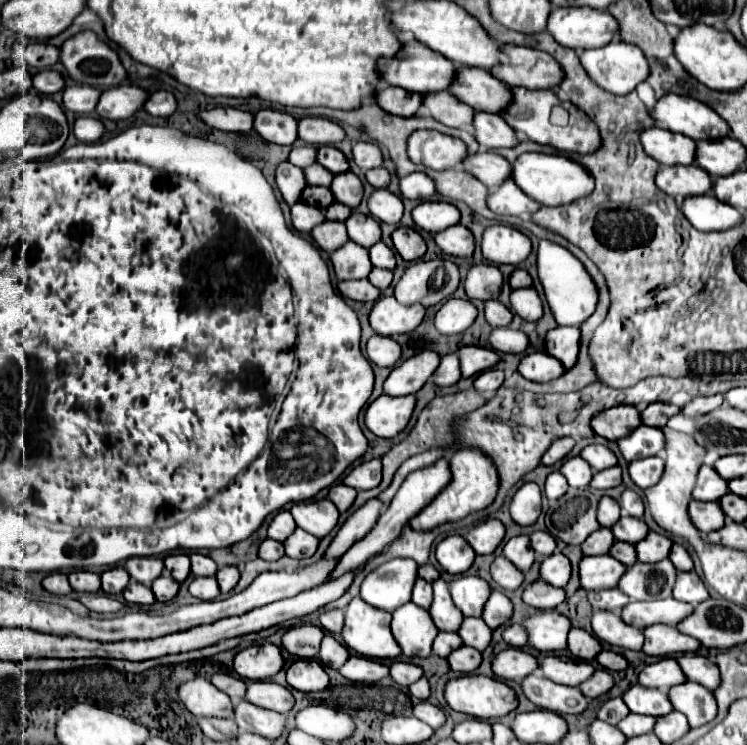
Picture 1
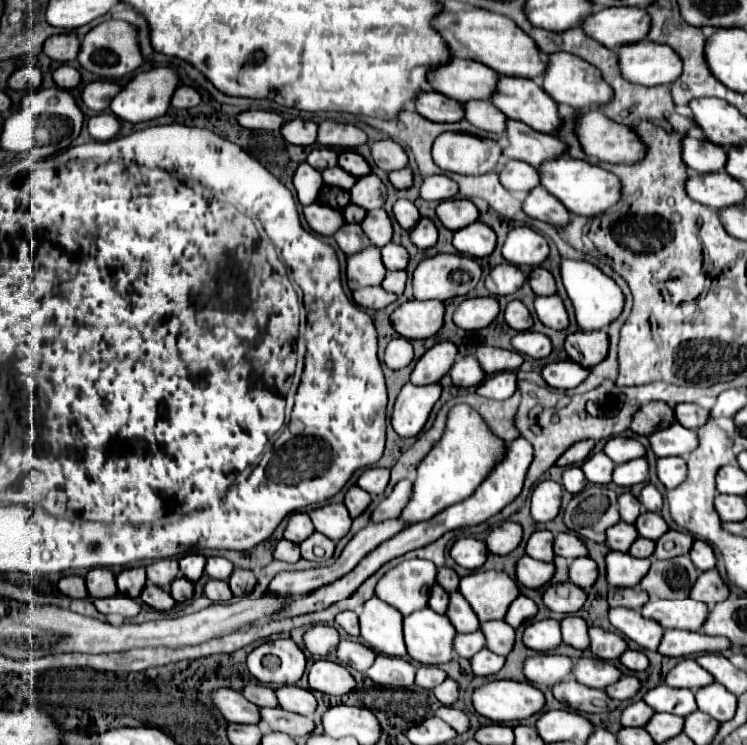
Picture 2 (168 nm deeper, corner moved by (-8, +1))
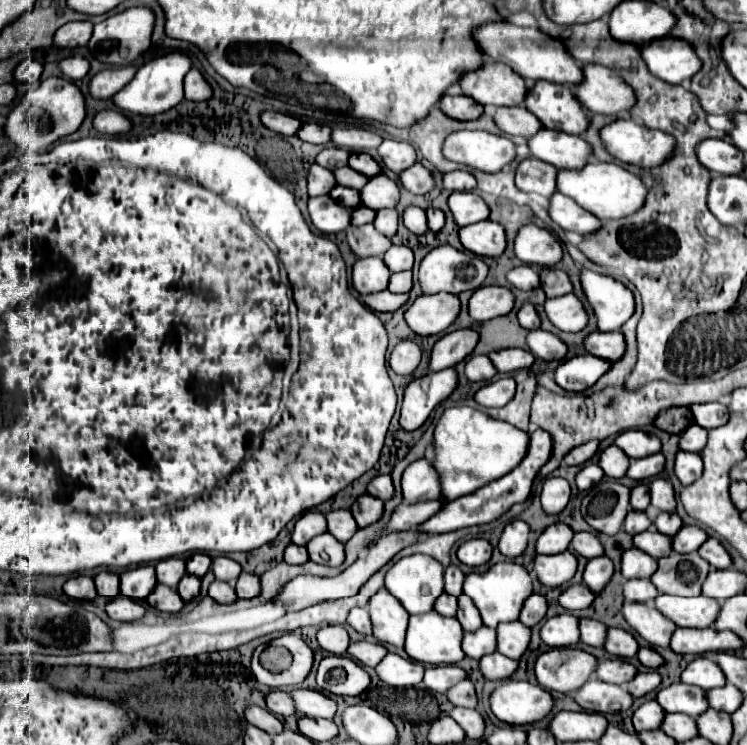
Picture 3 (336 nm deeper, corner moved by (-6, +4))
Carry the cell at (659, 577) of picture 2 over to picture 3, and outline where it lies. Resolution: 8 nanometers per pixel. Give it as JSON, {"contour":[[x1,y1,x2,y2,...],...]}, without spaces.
{"contour":[[698,552,670,554,658,560,658,570,650,578,660,594,700,596,710,564]]}

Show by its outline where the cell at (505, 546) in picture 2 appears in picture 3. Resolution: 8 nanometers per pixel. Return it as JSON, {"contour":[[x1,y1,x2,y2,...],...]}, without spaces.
{"contour":[[512,520,502,532,498,548,504,556,516,558,516,556,524,554,526,546,528,546,528,536,530,536,530,526,522,520]]}

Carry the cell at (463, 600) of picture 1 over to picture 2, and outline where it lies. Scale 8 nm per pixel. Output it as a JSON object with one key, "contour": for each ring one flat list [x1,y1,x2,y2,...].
{"contour":[[474,571,460,579,458,591,480,621,502,619,508,605,518,597,514,579,502,571]]}

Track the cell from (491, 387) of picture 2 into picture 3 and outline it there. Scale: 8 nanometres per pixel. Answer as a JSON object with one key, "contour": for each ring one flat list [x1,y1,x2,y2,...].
{"contour":[[500,378,484,388,480,388,474,396,474,400,484,408,502,408,506,406,516,390,516,382,512,378]]}

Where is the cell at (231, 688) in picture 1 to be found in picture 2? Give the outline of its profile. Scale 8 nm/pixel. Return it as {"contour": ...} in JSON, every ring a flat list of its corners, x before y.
{"contour":[[244,685,240,693,254,705,258,707,276,707,276,697,274,691,266,685]]}

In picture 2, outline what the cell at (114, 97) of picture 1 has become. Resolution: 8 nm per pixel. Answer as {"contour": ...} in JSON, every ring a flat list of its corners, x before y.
{"contour":[[158,67,138,73,110,103,110,111,124,121,142,123,164,115,170,107,170,97,178,87,174,69]]}

